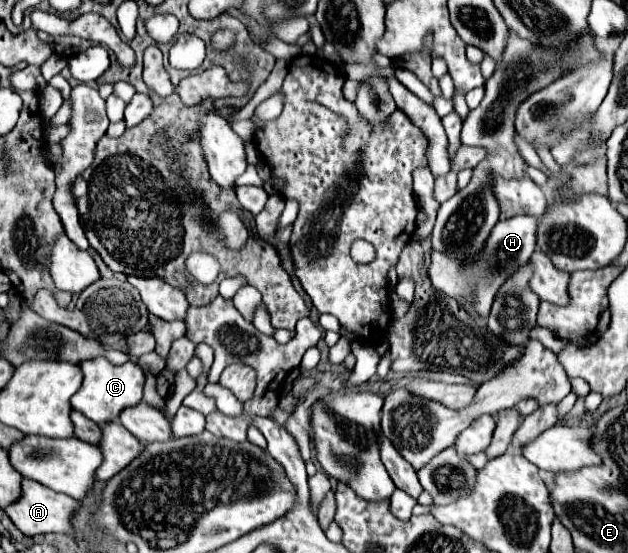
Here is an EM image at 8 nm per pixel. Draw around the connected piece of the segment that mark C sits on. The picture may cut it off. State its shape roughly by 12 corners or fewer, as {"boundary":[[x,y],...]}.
{"boundary":[[132,361],[80,363],[72,407],[98,425],[142,401],[144,373]]}

